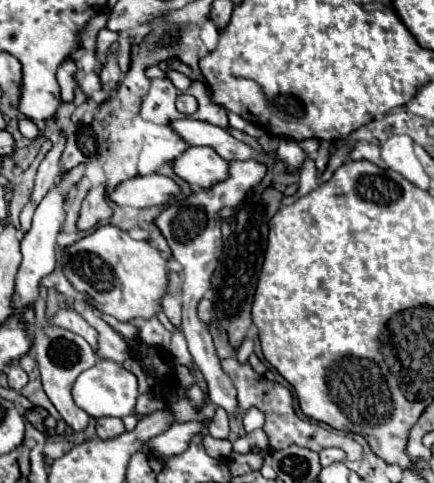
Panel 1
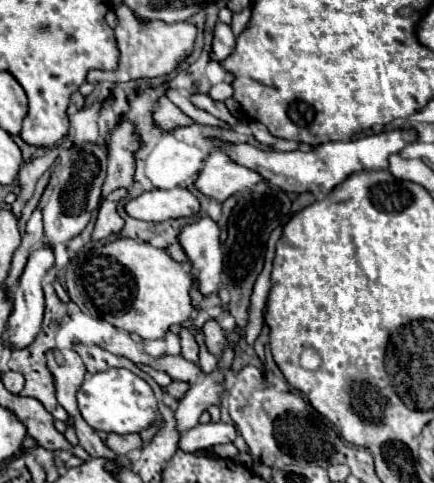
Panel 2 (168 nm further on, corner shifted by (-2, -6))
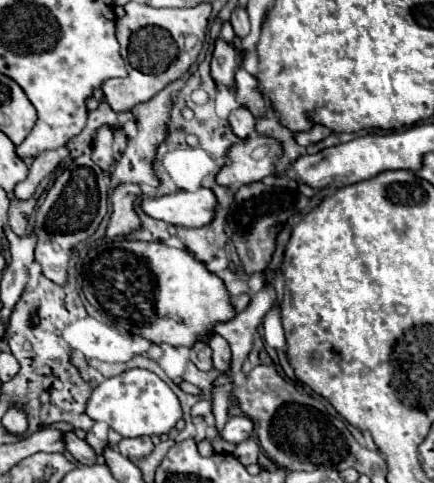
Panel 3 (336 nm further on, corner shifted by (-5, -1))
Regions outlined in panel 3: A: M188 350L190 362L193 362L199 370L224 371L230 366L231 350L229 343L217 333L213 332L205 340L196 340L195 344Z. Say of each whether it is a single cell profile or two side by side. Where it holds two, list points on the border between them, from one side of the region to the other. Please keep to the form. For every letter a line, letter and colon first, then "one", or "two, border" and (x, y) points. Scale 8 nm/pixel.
A: two, border (206, 340), (211, 350), (211, 362), (214, 368)

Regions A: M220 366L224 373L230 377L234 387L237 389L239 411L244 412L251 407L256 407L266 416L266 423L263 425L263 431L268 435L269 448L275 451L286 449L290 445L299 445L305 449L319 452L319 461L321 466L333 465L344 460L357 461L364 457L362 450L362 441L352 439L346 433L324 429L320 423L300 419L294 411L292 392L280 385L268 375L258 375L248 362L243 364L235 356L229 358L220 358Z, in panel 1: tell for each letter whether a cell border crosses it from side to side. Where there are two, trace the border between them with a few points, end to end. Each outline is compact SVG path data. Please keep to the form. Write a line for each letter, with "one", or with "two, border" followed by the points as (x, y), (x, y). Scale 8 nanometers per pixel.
A: two, border (318, 451), (324, 447), (335, 446), (345, 452), (347, 459)

